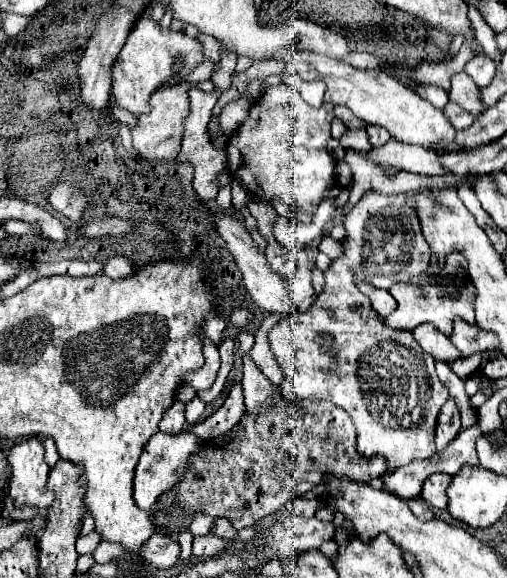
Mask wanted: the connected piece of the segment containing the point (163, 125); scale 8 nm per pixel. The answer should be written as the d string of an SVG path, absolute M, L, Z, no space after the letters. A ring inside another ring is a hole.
M202 81L202 83L184 83L184 85L172 85L172 87L164 87L162 91L156 91L150 97L150 113L148 115L140 115L138 117L138 125L132 129L134 135L134 147L142 153L142 159L168 159L174 161L180 153L180 145L182 145L182 137L184 137L184 121L190 115L190 97L188 91L190 87L198 87L202 91L212 91L214 83Z

